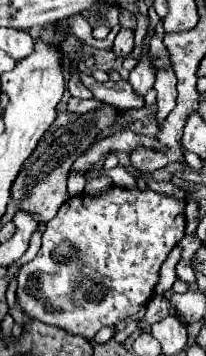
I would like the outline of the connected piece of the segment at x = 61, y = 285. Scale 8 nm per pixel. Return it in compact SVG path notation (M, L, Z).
M112 187L100 197L72 197L48 223L38 255L20 267L16 291L18 305L30 319L38 319L92 339L102 327L114 327L120 321L136 315L154 297L160 267L170 249L184 237L184 227L184 203L158 195L152 189L128 191L122 187Z

